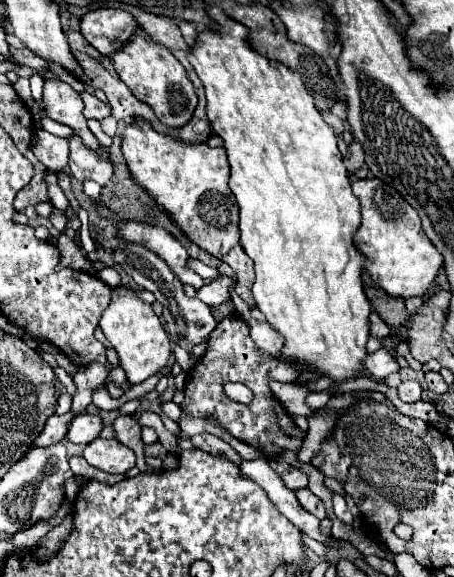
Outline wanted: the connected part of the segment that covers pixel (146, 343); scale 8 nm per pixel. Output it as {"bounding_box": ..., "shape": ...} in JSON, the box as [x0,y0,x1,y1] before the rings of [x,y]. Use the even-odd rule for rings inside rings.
{"bounding_box":[99,287,171,385],"shape":[[[115,287],[111,293],[111,303],[105,309],[101,323],[99,323],[103,335],[107,341],[115,347],[119,355],[119,363],[125,369],[127,381],[131,385],[143,383],[147,377],[161,371],[171,357],[171,341],[159,321],[159,317],[153,313],[151,305],[137,297],[133,289],[127,287]]]}

